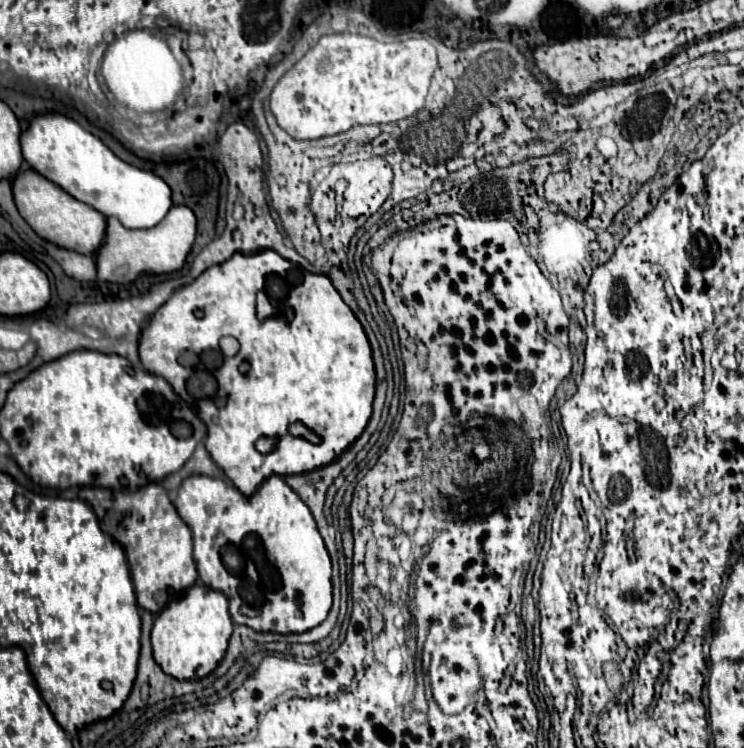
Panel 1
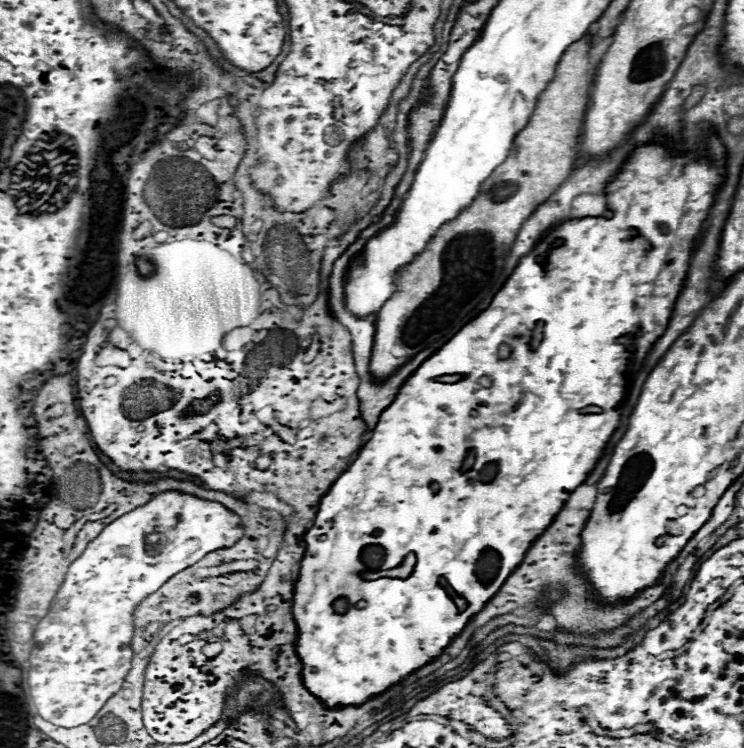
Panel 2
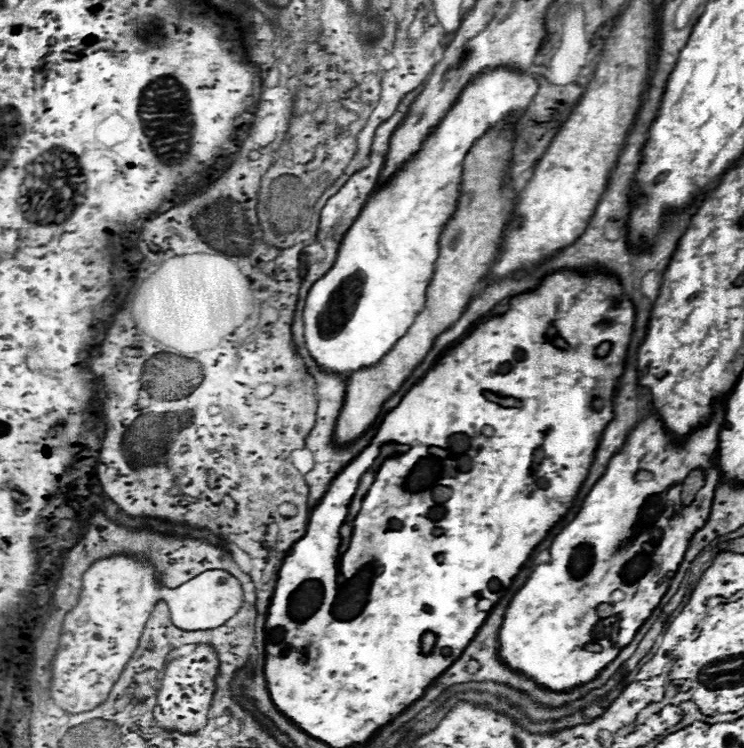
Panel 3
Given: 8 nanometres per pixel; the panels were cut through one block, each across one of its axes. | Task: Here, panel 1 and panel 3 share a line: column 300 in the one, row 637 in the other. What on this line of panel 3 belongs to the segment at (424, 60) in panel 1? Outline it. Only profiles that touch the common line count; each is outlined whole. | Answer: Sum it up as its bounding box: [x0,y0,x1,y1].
[50,554,164,714]

